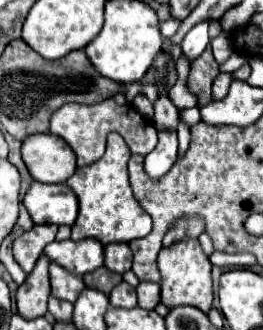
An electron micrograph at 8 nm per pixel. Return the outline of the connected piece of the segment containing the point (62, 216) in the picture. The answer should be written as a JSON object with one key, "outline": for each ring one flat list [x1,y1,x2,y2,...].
{"outline":[[32,183,22,201,34,223,72,225,78,217,78,197,66,183]]}

